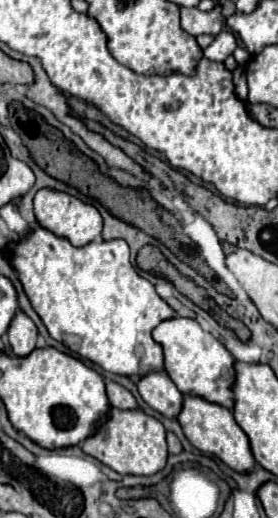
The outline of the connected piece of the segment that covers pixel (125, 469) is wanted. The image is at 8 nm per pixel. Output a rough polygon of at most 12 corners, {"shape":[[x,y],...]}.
{"shape":[[111,407],[81,449],[121,475],[167,463],[165,427]]}

